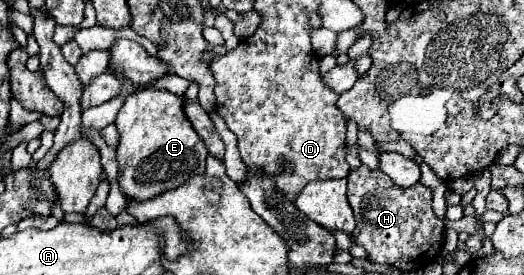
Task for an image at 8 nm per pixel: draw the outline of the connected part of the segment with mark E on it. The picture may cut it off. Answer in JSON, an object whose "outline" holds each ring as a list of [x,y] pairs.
{"outline":[[[150,88],[132,92],[120,108],[114,124],[120,134],[120,144],[116,148],[120,164],[120,190],[128,200],[144,202],[174,190],[180,184],[186,184],[194,174],[204,172],[208,150],[188,122],[180,96],[168,90]]]}

